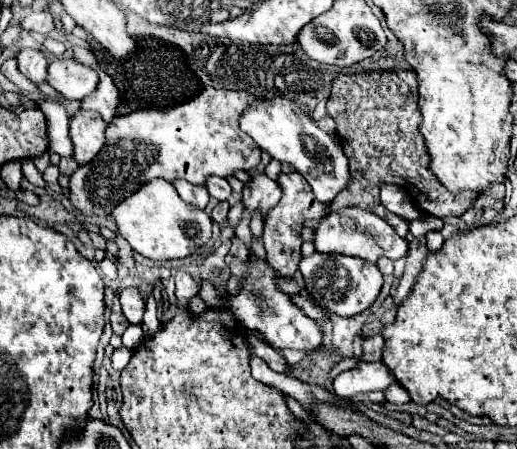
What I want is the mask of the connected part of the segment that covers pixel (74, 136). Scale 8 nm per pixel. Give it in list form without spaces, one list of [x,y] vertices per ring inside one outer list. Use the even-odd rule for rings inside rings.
[[[77,111],[69,123],[69,137],[73,141],[73,159],[85,165],[105,145],[105,121],[95,111]]]

